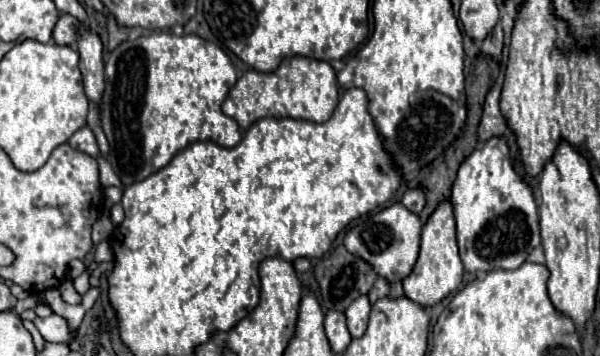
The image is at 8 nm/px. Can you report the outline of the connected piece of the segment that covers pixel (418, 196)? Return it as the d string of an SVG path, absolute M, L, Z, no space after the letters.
M413 188L413 190L407 190L401 198L401 202L415 214L419 214L425 206L425 192L421 188Z

